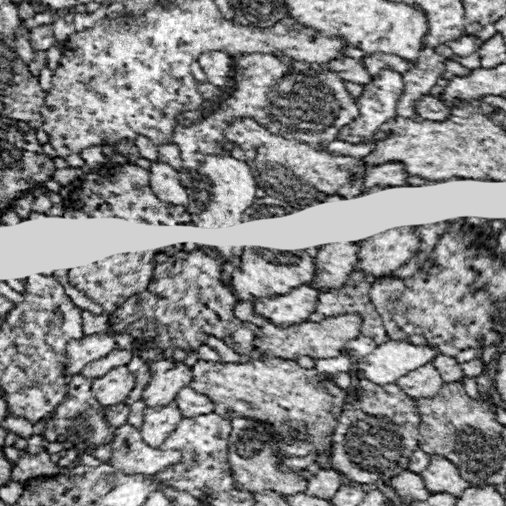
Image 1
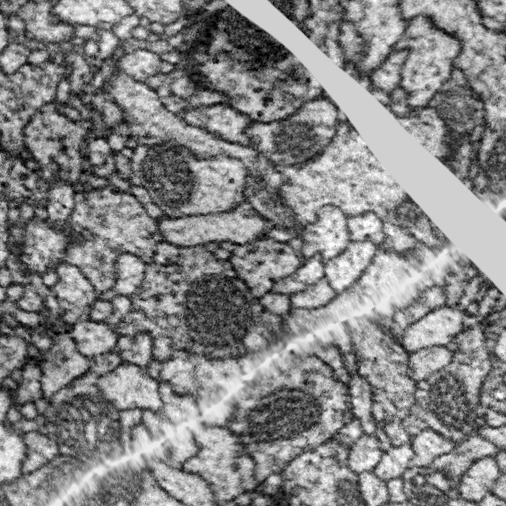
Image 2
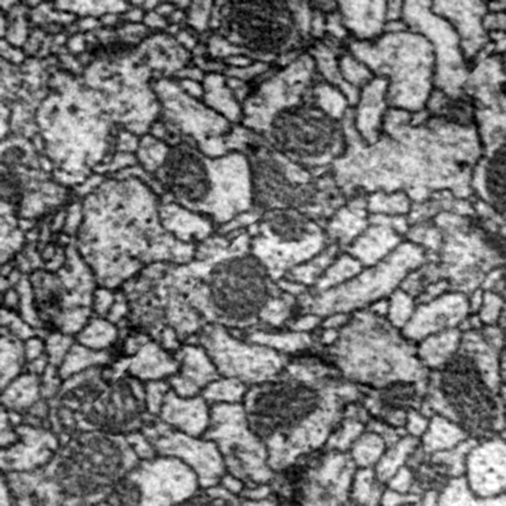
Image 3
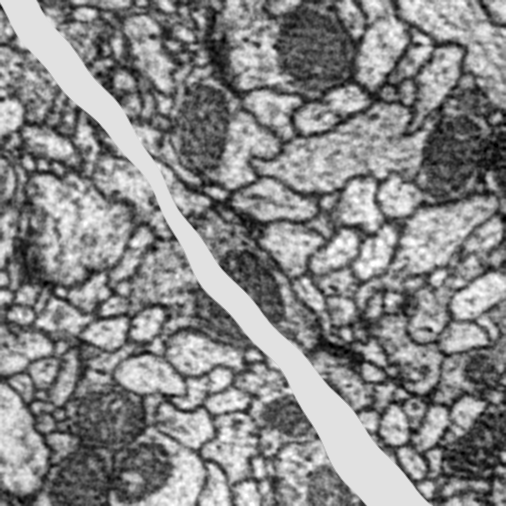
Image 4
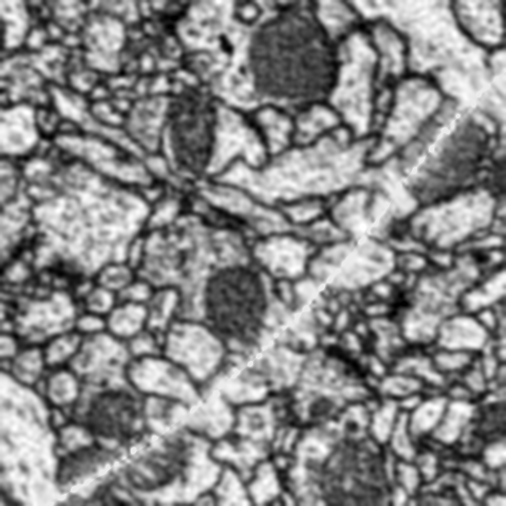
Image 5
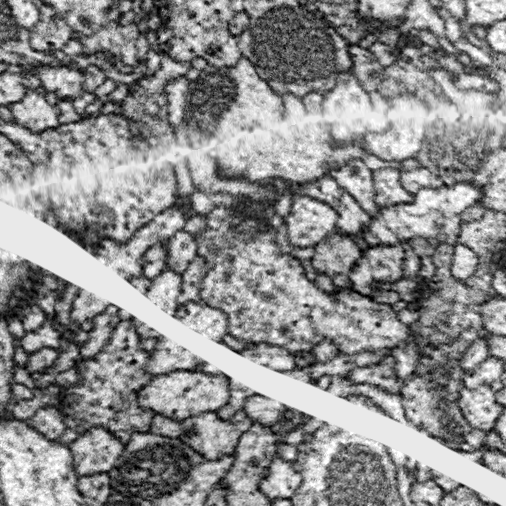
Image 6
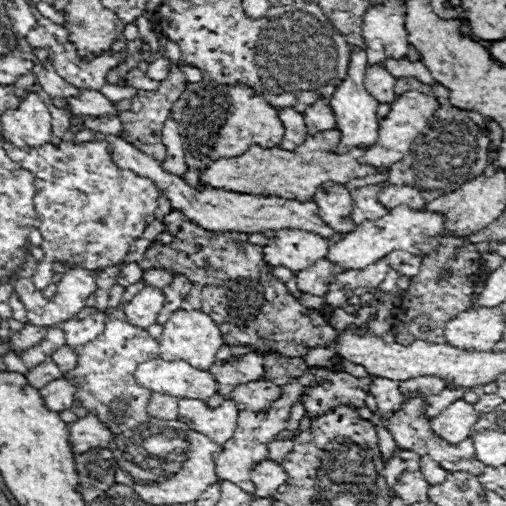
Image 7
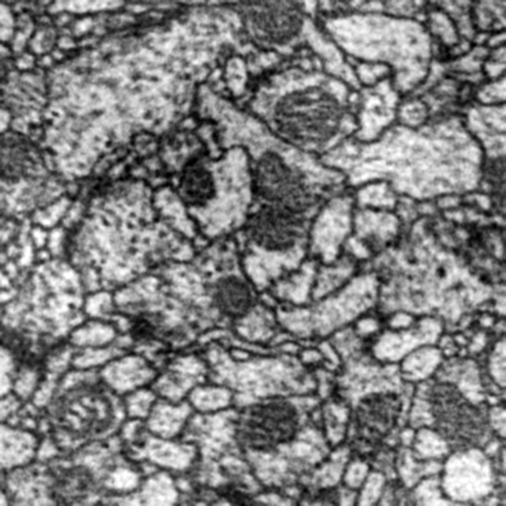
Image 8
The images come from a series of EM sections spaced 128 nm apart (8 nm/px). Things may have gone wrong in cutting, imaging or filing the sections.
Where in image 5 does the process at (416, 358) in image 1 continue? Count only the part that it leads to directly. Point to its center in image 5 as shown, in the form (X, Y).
(483, 297)

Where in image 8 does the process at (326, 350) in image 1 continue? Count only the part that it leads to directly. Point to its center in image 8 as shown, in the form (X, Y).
(332, 314)

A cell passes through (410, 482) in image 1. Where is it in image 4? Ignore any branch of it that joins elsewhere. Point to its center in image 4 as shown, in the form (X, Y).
(474, 457)

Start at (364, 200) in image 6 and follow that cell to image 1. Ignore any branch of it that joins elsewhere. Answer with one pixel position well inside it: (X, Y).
(165, 183)

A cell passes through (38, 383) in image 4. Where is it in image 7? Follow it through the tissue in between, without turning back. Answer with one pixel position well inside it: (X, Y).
(77, 333)

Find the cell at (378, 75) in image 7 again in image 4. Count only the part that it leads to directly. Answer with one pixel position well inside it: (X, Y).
(406, 90)

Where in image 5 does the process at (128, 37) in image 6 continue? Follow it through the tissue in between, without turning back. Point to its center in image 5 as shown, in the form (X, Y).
(164, 87)

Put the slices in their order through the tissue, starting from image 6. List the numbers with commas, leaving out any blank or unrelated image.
6, 7, 5, 4, 2, 3, 8, 1

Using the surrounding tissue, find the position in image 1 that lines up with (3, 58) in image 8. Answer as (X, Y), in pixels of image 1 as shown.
(6, 47)

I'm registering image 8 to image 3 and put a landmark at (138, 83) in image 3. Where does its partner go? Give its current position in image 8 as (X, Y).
(160, 72)

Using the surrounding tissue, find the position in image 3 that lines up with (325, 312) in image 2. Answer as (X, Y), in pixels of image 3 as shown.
(346, 289)

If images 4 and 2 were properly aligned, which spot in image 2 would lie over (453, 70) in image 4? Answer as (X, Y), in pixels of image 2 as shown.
(446, 72)

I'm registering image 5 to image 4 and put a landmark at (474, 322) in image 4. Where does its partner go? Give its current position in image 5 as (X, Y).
(464, 326)

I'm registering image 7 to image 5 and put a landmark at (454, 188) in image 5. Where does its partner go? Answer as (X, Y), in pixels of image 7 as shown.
(449, 192)

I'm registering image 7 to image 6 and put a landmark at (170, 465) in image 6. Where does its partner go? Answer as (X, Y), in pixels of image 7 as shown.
(175, 444)

